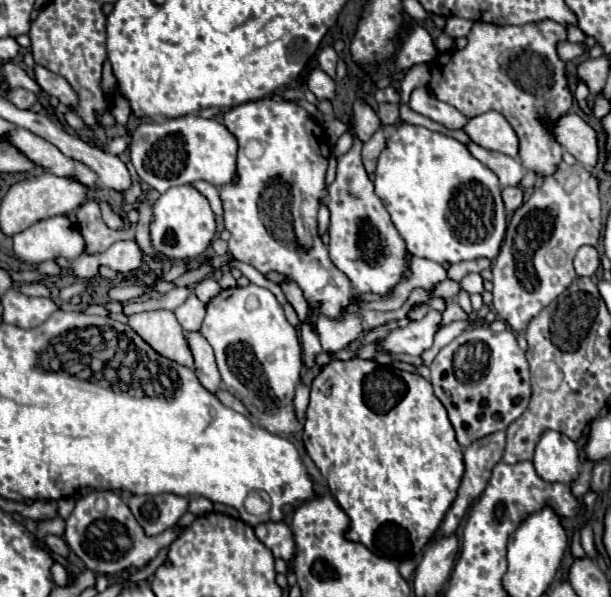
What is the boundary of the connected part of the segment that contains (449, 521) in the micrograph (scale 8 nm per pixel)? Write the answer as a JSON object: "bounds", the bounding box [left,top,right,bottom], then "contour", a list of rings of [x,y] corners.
{"bounds":[431,431,505,541],"contour":[[[505,431],[491,433],[465,449],[465,453],[463,453],[465,455],[465,475],[463,475],[461,487],[457,491],[453,505],[445,513],[443,523],[439,525],[437,533],[431,537],[431,541],[437,537],[455,533],[461,517],[467,513],[471,503],[483,493],[483,489],[491,477],[493,465],[497,465],[501,461],[503,449],[505,449]]]}

